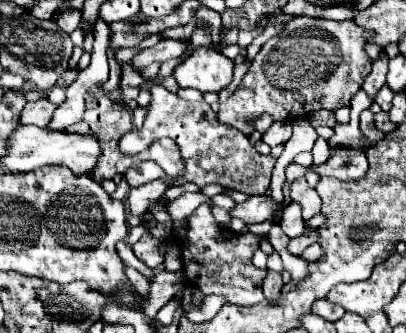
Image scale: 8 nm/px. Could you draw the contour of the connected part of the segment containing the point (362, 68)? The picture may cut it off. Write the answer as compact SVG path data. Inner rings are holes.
M320 20L318 28L304 30L304 38L300 42L296 40L296 46L276 48L266 42L252 60L252 66L236 92L220 104L218 122L226 122L248 136L254 132L248 120L260 114L270 114L274 120L286 122L304 118L322 108L338 110L350 102L372 70L372 60L364 52L368 38L370 30L362 30L362 26L358 26L354 20Z

